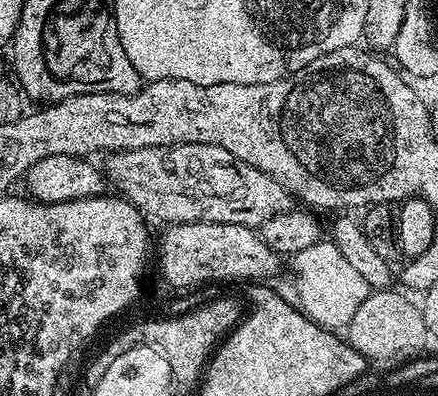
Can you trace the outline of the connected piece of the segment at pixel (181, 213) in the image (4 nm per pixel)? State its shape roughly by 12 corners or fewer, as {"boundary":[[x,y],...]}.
{"boundary":[[207,143],[112,151],[149,218],[259,228],[291,210],[272,177]]}

